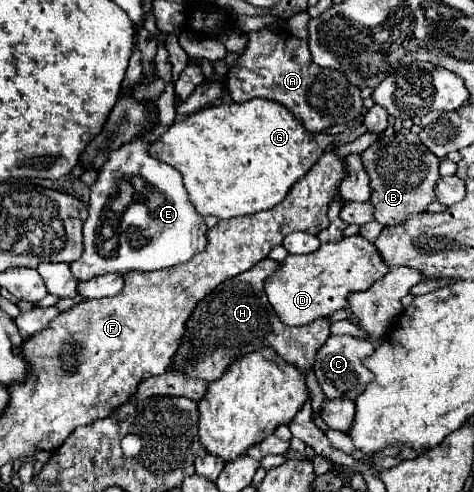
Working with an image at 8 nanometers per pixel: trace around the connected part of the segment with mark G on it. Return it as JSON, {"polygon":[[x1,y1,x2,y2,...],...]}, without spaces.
{"polygon":[[255,98,241,104,221,104,203,108,185,120,179,120,171,124,163,136,149,146,149,154,169,166,173,166,181,176,185,190,189,194,189,202,195,206,197,214,201,216,215,216,219,220,229,220,237,216,249,216,261,210,269,210,283,202,291,186,307,174,307,170,321,158,321,154,329,146,341,146,347,142,353,142,361,134,365,134,367,128,363,124,353,126,337,136,327,134,311,134,287,114,285,106,279,106,277,102]]}

